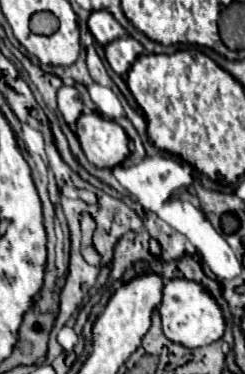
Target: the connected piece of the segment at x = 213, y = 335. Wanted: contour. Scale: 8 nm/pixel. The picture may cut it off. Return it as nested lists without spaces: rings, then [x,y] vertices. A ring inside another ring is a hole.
[[[171,279],[165,283],[159,313],[163,321],[163,333],[167,335],[167,339],[181,343],[185,347],[209,345],[221,339],[225,331],[225,317],[215,297],[201,283],[191,279]]]

